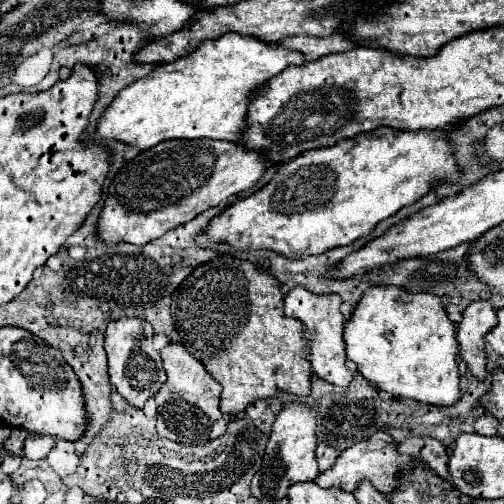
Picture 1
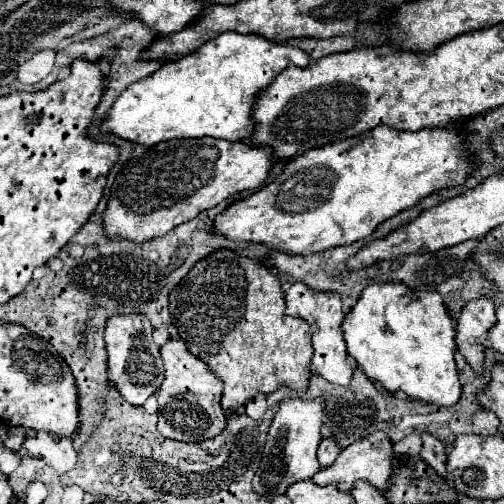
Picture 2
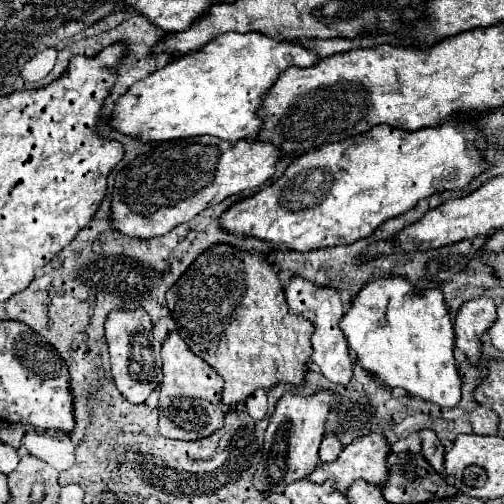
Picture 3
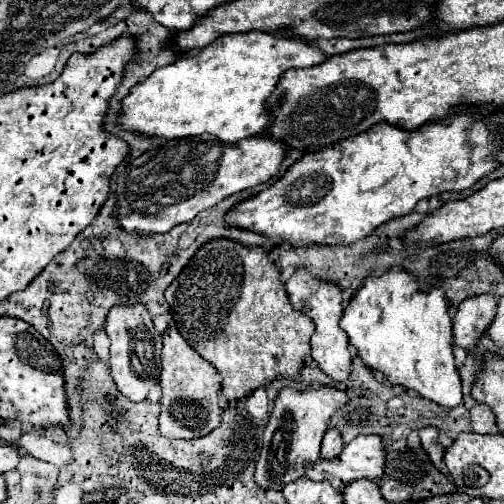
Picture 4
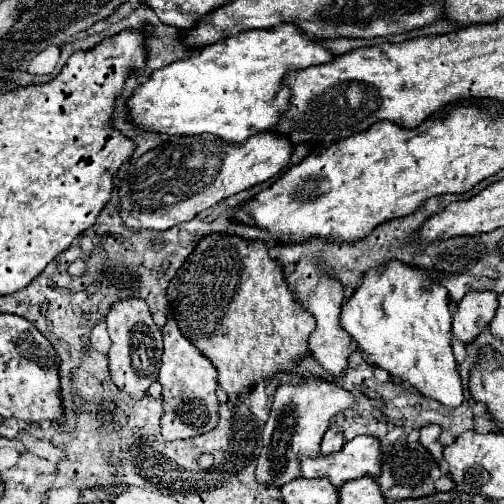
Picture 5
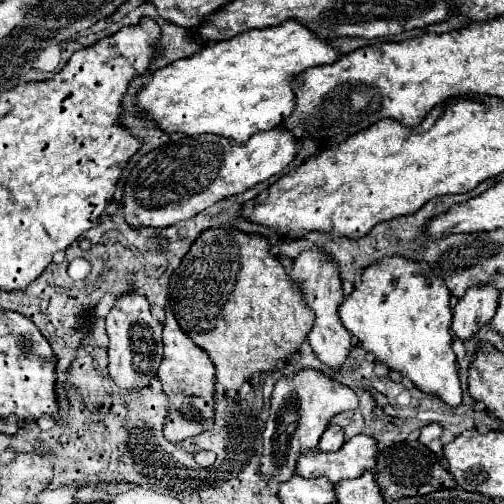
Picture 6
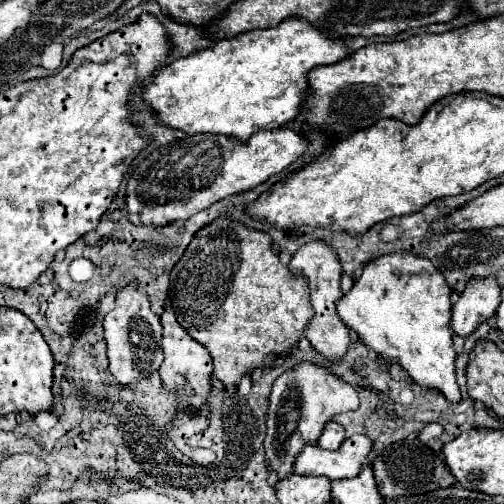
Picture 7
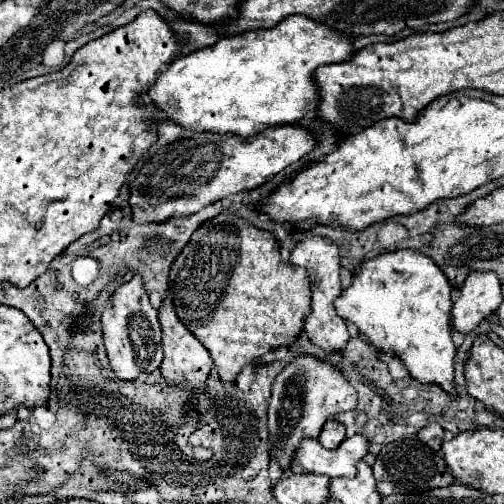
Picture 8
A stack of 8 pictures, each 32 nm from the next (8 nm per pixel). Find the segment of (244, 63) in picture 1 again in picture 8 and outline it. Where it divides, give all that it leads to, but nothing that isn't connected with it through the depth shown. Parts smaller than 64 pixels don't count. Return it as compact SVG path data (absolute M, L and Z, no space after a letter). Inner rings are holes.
M290 16L274 28L220 38L208 48L176 58L164 72L158 74L156 82L148 88L148 96L168 116L170 122L190 132L218 132L250 138L258 132L258 126L284 126L302 120L308 112L314 112L318 90L312 80L312 72L324 64L344 62L352 58L352 54L354 50L348 36L340 36L340 32L332 32L328 26L316 24L306 16Z

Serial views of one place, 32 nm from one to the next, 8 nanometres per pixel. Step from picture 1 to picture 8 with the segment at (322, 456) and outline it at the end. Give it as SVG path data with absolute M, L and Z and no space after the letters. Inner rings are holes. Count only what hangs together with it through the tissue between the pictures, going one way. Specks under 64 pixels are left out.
M328 420L328 424L324 424L324 428L322 428L322 432L320 432L318 442L320 442L324 448L334 450L334 448L340 446L340 442L342 442L344 438L346 438L346 436L344 436L344 426L342 426L340 422L336 422L336 420Z

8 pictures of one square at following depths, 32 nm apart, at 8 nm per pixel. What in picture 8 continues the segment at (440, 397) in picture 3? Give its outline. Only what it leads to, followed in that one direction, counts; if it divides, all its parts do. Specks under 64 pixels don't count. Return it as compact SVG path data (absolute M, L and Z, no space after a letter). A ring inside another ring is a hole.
M396 250L366 260L360 272L352 278L352 286L336 300L336 312L346 322L352 322L368 344L378 352L400 358L414 380L420 384L436 384L452 398L458 396L454 386L454 356L456 348L450 336L450 300L452 286L446 276L416 252Z

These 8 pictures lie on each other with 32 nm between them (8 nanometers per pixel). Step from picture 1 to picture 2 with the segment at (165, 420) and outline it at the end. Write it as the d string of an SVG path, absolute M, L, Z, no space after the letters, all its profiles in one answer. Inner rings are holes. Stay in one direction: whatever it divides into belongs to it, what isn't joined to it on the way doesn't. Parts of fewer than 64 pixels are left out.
M180 338L168 340L160 352L166 380L158 390L158 432L164 438L178 442L204 442L212 436L222 434L222 430L226 428L226 416L220 408L220 380L216 380L216 376L208 372L202 360L188 352L186 344Z

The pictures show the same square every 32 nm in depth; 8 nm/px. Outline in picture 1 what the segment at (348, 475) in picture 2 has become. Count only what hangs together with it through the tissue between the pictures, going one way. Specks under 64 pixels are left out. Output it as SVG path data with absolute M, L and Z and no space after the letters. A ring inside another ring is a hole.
M376 432L372 434L368 440L364 442L356 442L352 448L344 450L336 464L328 470L328 472L322 472L318 478L316 478L316 484L320 488L330 488L330 486L338 486L342 490L348 490L348 492L356 492L358 484L362 480L370 480L384 496L390 496L398 486L400 486L400 474L406 472L408 468L412 468L416 464L418 458L410 456L410 454L400 454L396 450L398 442L388 434L388 432Z

